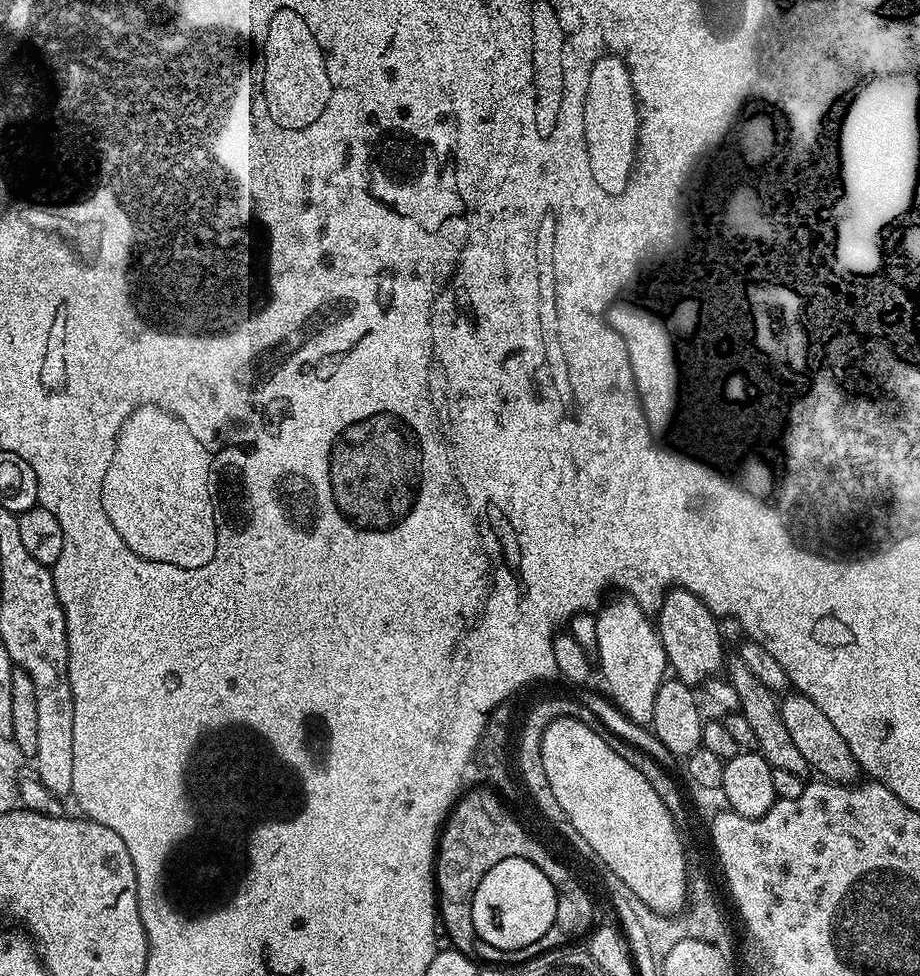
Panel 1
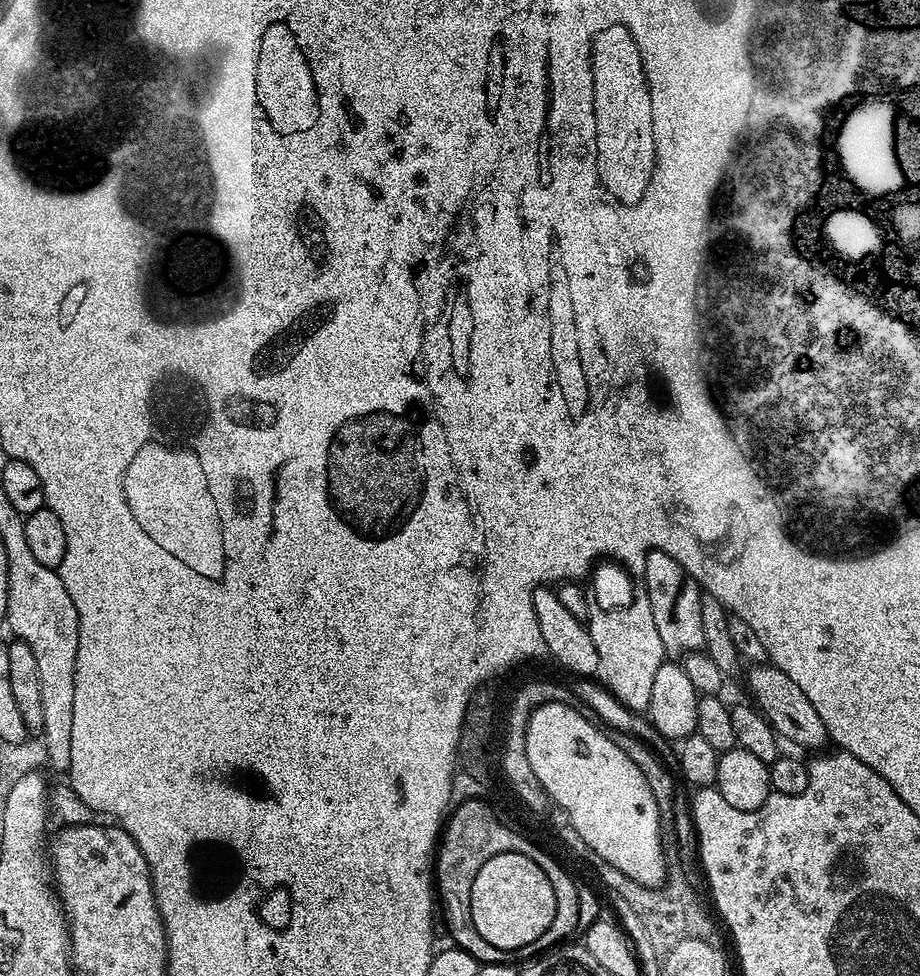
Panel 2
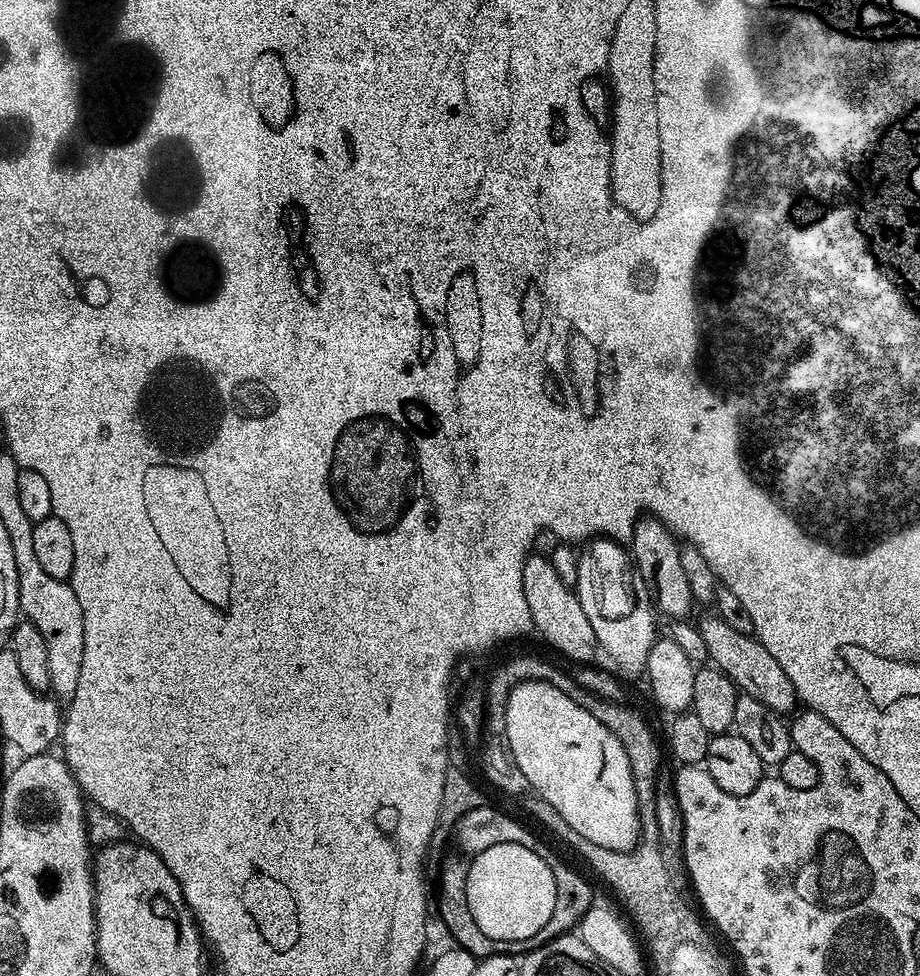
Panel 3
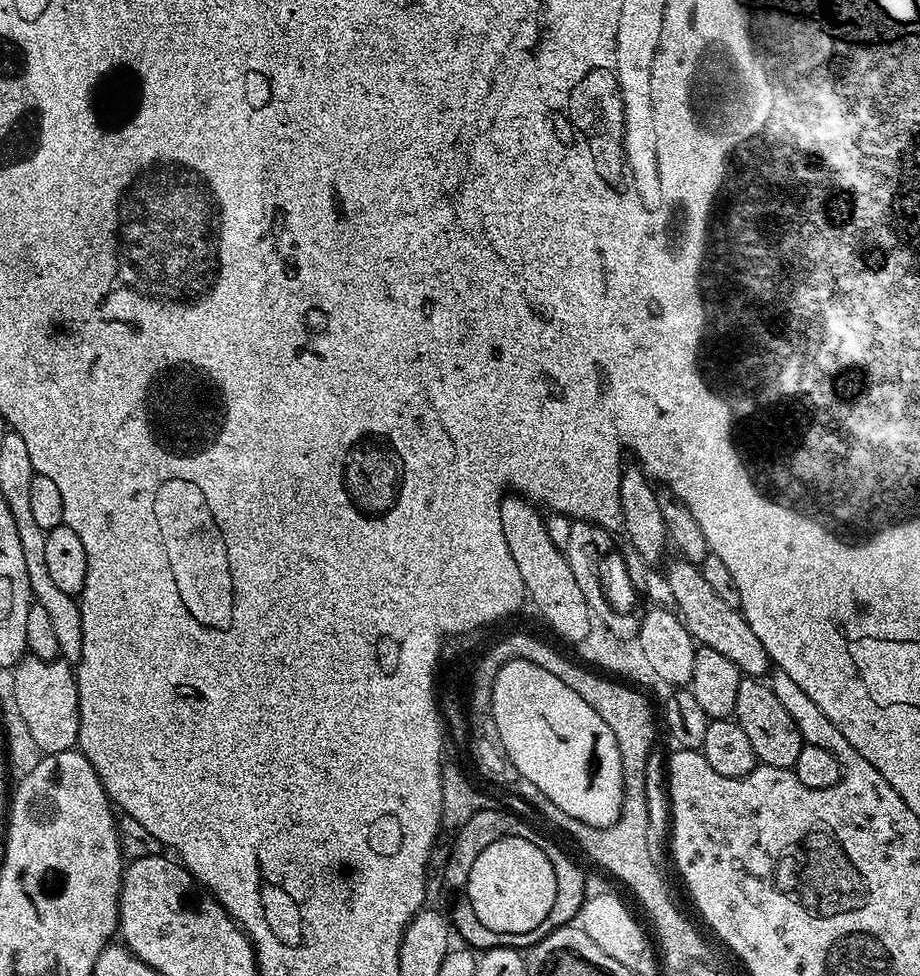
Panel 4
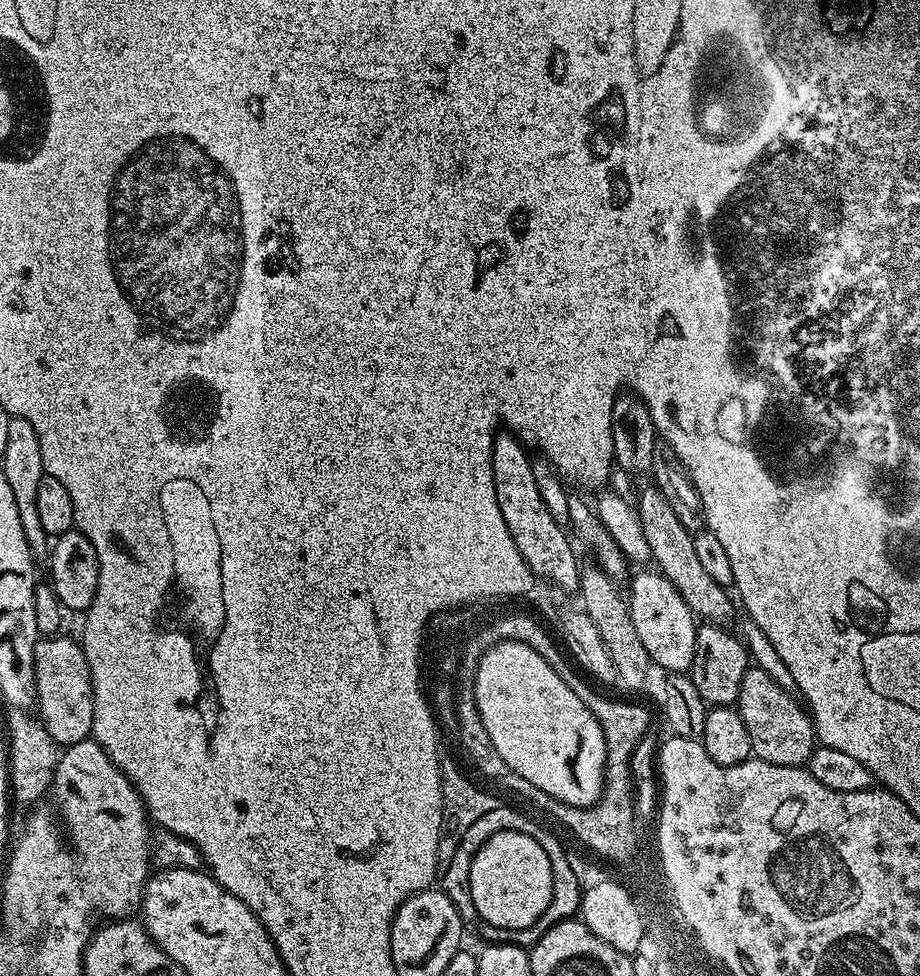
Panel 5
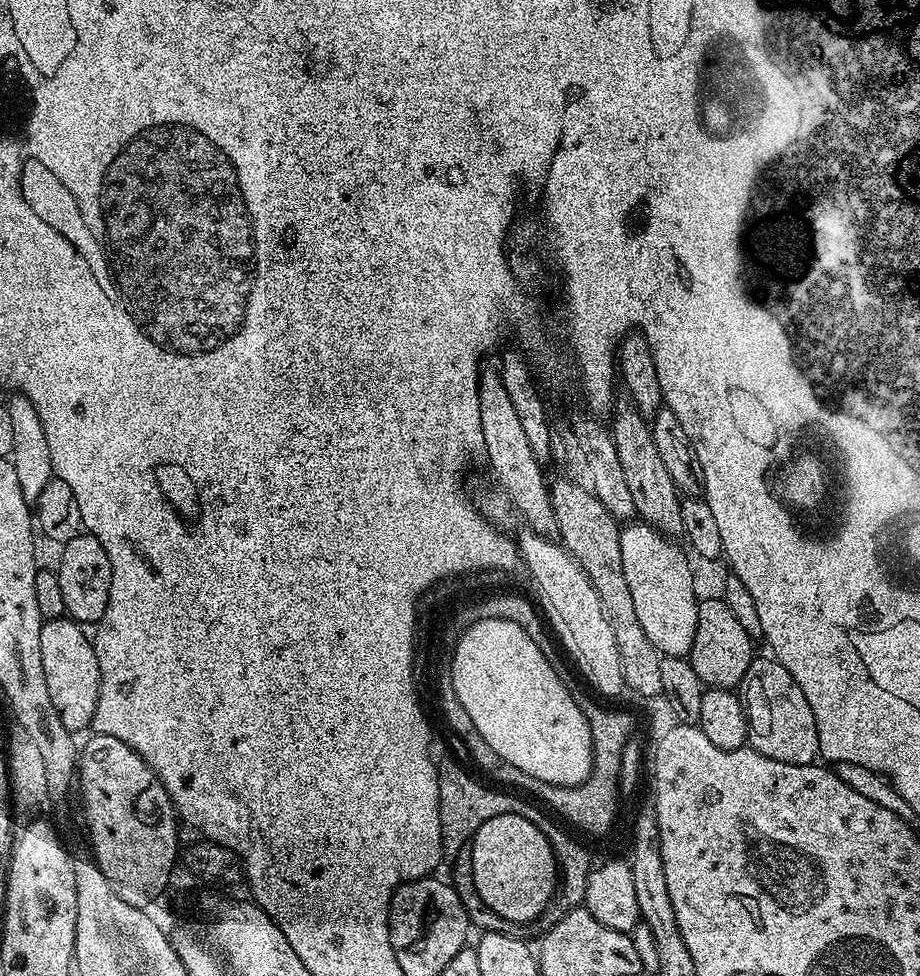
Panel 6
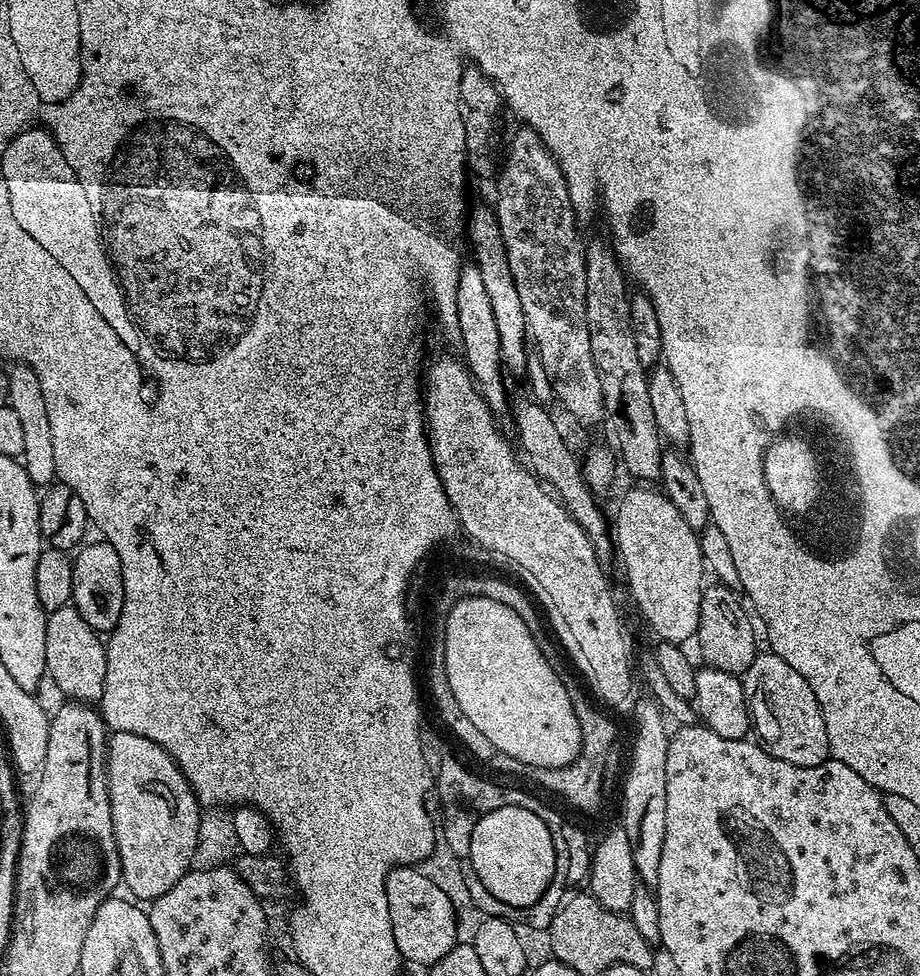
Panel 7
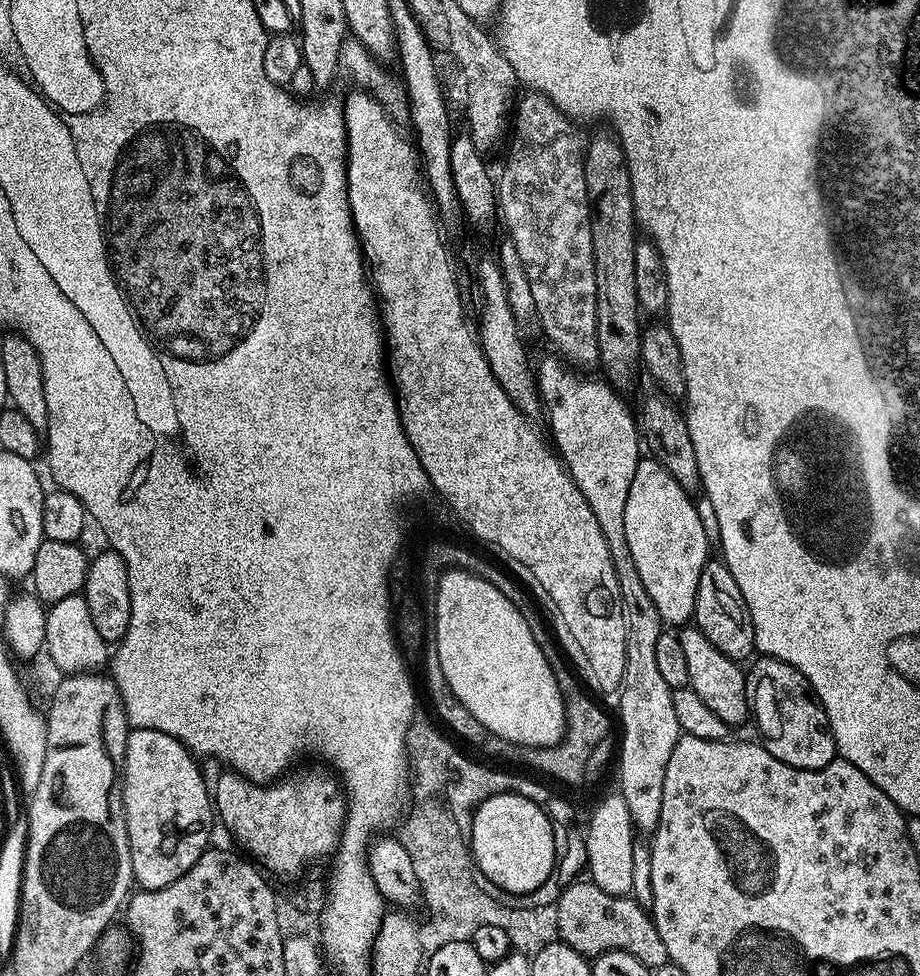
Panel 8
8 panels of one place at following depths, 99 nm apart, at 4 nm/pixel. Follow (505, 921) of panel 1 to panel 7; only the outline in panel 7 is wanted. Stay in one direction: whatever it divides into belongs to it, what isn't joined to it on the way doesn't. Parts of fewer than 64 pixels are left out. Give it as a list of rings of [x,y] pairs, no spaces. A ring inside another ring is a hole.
[[[506,810],[482,817],[474,826],[467,859],[471,860],[483,888],[509,908],[520,909],[538,902],[554,877],[552,844],[546,842],[543,826],[538,826],[529,812]]]

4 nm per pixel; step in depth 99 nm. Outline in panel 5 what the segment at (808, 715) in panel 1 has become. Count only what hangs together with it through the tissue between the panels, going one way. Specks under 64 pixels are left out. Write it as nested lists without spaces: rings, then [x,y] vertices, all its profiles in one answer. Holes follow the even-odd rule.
[[[648,482],[636,498],[634,497],[634,505],[640,515],[642,531],[647,545],[650,546],[655,567],[667,577],[678,590],[678,594],[682,594],[682,600],[686,602],[686,606],[690,606],[693,616],[718,625],[728,622],[724,620],[732,616],[733,597],[725,585],[714,582],[714,578],[710,578],[709,572],[702,567],[698,553],[694,551],[693,533],[688,532],[686,526],[682,526],[682,521],[678,519],[678,514],[674,514],[670,502],[666,502],[662,490],[656,488],[655,483]]]

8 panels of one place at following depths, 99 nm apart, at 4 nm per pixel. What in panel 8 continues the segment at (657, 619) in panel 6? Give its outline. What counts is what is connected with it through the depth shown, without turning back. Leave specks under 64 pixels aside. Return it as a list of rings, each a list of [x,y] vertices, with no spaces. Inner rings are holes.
[[[642,458],[638,462],[638,466],[634,470],[634,482],[630,482],[630,495],[626,498],[626,543],[630,546],[630,555],[634,558],[634,566],[638,566],[638,574],[642,578],[642,583],[646,585],[646,594],[650,594],[654,606],[658,606],[658,614],[661,621],[668,626],[684,626],[695,617],[694,602],[698,594],[698,578],[702,574],[704,565],[710,559],[710,542],[706,538],[706,530],[702,530],[702,518],[698,518],[698,510],[696,509],[696,500],[683,488],[674,478],[674,474],[670,474],[670,470],[666,470],[657,460],[651,458]]]

